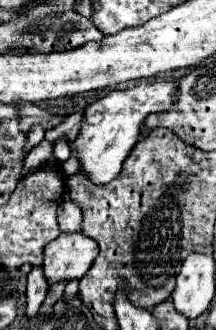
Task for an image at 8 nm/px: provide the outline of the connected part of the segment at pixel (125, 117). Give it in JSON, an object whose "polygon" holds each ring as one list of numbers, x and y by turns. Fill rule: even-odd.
{"polygon":[[154,81,140,83,124,91,110,91,108,95,86,107,82,129,76,137,76,149,80,167,92,177,92,181,96,181,96,185,104,185,120,173,124,159,140,139,144,119,150,113,168,111,176,103,176,95,178,81]]}

